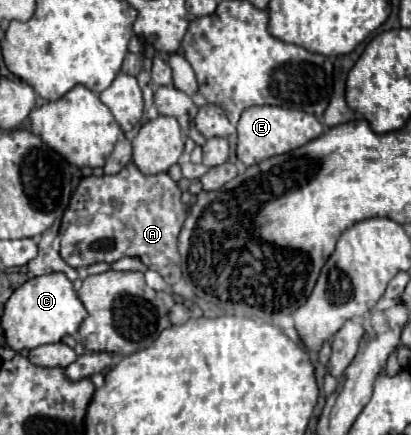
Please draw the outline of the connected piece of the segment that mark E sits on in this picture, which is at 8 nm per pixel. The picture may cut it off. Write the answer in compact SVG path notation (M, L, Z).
M260 105L260 107L248 107L240 121L238 121L238 159L250 167L258 165L260 161L266 161L268 157L288 153L292 149L298 149L306 145L308 141L320 137L324 133L324 125L310 113L298 111L298 109L284 109L284 107L272 107L272 105Z

